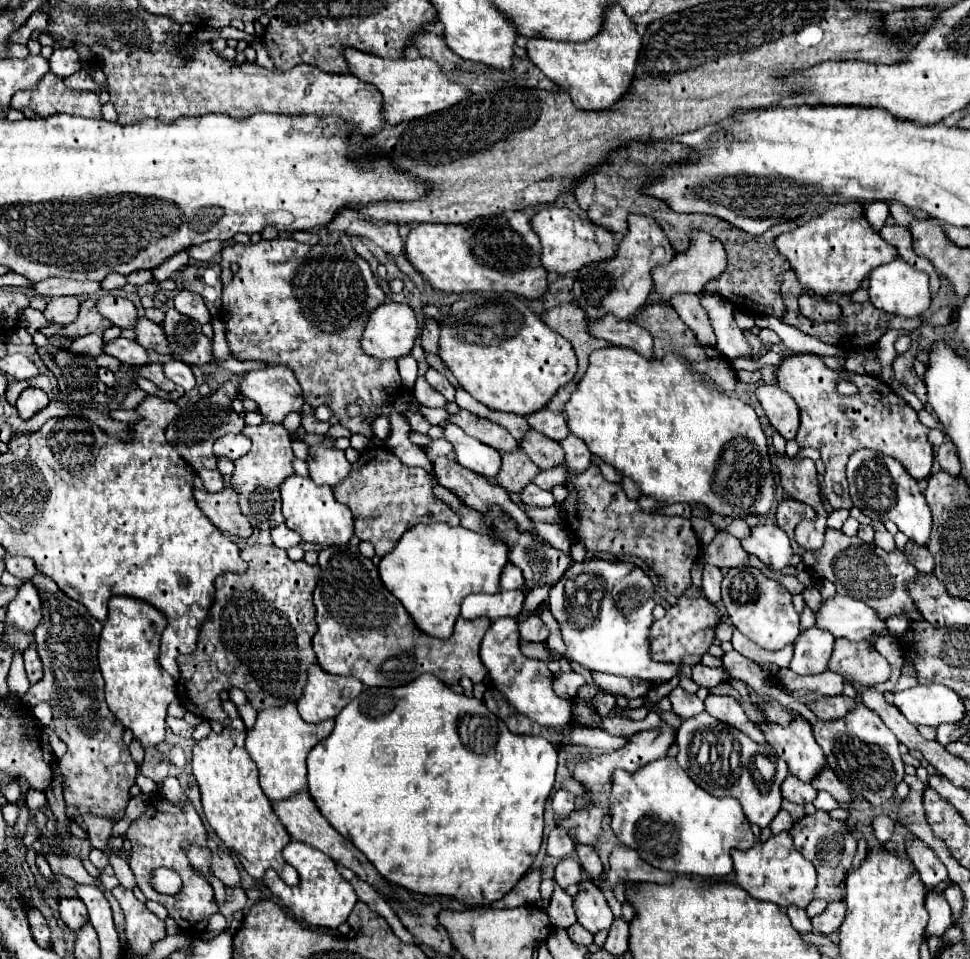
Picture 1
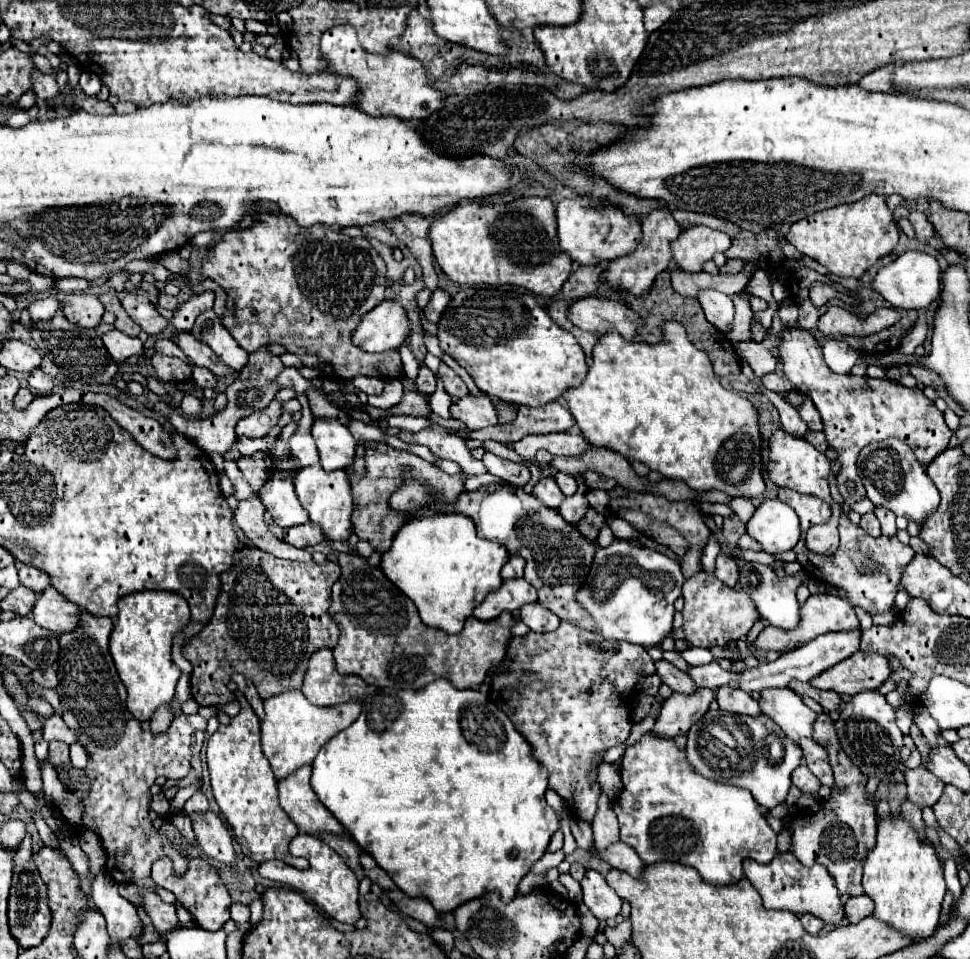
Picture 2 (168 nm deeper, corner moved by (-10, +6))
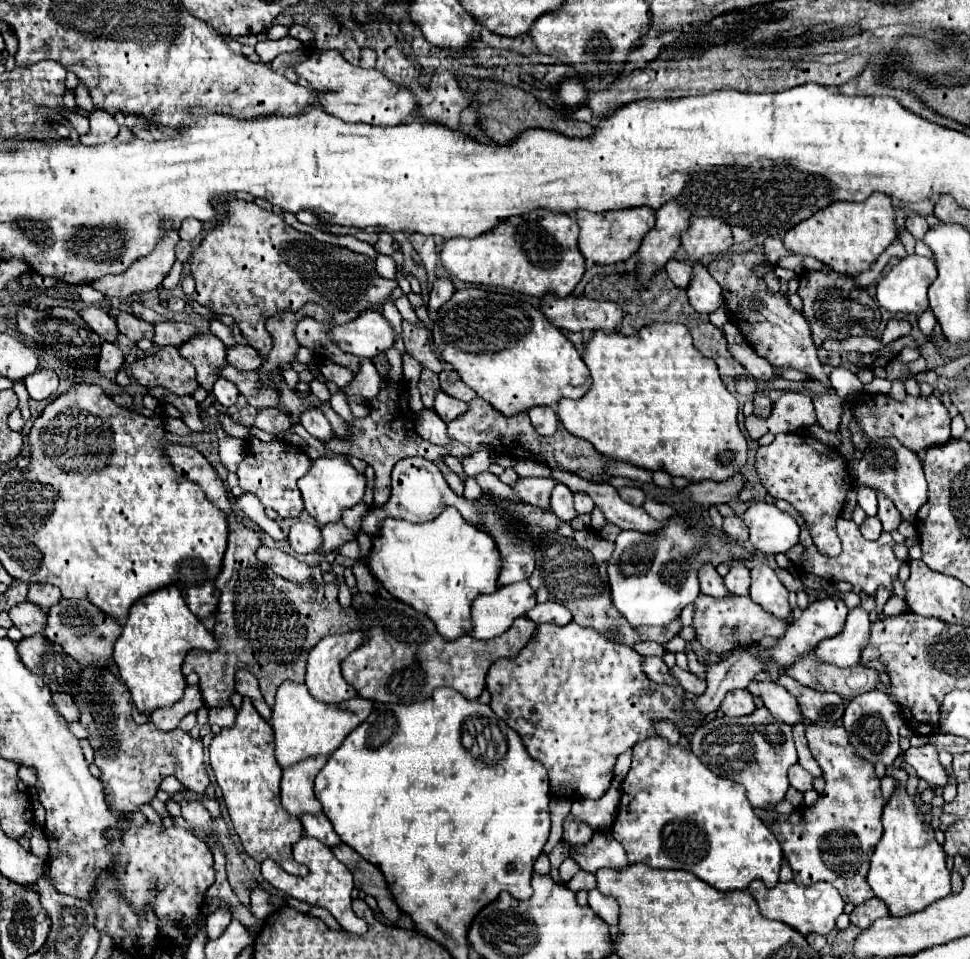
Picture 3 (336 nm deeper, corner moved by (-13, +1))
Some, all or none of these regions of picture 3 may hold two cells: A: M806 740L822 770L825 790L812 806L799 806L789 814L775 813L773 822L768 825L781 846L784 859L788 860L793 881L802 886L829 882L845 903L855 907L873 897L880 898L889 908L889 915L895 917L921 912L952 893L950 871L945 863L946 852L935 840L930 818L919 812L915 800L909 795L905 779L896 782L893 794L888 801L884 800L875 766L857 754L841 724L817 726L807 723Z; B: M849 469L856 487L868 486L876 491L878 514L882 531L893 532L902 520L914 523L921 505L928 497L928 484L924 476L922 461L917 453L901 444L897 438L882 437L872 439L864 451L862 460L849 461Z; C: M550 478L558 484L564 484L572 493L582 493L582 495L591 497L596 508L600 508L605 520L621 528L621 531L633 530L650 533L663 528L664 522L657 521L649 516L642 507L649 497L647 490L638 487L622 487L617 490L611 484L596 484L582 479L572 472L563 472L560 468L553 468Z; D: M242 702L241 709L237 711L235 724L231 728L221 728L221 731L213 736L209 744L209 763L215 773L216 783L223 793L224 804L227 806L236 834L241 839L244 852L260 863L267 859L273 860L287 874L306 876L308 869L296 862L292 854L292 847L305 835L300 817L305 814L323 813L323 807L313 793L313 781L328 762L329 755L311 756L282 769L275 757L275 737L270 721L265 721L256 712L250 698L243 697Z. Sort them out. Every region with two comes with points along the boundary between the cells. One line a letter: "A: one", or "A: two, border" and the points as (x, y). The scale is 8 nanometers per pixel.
A: two, border (886, 801), (880, 817), (881, 837), (870, 856), (866, 873), (867, 883), (875, 896)
B: two, border (876, 491), (880, 490), (892, 501), (903, 519)
C: two, border (618, 490), (618, 494), (623, 499), (641, 507)
D: two, border (282, 769), (279, 782), (281, 805), (288, 813), (299, 818)

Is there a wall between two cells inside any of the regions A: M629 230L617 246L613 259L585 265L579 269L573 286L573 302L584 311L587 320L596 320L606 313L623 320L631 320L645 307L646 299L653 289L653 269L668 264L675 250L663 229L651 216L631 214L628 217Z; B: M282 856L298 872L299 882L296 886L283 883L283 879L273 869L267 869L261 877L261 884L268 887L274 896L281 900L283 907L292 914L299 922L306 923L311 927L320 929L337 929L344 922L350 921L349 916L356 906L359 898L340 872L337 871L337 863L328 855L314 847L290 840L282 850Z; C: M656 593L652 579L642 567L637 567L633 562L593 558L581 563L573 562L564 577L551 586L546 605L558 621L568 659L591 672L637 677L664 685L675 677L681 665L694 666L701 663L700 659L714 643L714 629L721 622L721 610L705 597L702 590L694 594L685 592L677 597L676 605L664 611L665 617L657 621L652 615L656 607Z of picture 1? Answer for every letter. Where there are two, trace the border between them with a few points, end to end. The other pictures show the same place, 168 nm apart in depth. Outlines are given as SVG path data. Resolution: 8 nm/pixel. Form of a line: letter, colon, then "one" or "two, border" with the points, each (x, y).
A: one
B: one
C: two, border (656, 620), (648, 632), (648, 645), (651, 657), (656, 661), (672, 662), (680, 665)

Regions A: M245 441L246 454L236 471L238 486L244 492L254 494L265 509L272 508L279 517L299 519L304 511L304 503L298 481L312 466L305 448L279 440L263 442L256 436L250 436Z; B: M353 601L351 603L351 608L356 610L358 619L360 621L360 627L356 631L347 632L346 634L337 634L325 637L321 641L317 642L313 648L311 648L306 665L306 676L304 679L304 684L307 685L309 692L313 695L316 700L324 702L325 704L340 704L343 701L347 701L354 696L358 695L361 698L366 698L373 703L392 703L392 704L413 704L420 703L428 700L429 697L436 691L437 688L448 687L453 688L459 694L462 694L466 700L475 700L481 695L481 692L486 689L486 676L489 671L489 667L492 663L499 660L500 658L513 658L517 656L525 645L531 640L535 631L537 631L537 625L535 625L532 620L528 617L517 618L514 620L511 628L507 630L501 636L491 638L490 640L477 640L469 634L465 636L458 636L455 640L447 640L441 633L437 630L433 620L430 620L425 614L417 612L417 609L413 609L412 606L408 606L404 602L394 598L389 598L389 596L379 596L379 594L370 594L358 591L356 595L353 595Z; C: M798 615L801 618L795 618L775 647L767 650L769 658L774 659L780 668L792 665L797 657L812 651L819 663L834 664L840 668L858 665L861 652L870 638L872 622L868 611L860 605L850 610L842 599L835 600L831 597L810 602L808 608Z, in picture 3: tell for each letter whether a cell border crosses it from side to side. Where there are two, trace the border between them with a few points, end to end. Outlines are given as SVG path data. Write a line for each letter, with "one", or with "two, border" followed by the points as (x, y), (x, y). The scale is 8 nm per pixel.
A: one
B: two, border (358, 628), (365, 633), (365, 637), (340, 664), (342, 677), (357, 694)
C: two, border (849, 609), (844, 619), (844, 626), (835, 635), (824, 639), (814, 651)

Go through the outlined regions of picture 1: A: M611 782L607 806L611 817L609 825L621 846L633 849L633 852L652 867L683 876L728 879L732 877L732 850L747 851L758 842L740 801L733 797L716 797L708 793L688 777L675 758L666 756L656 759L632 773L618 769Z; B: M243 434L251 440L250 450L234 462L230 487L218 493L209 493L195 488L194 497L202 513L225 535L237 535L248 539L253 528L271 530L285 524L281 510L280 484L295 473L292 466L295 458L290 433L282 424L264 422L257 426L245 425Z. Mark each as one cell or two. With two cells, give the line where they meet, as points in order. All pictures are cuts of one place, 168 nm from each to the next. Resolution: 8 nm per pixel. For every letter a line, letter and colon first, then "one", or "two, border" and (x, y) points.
A: one
B: two, border (231, 485), (238, 497), (240, 512), (252, 528)

